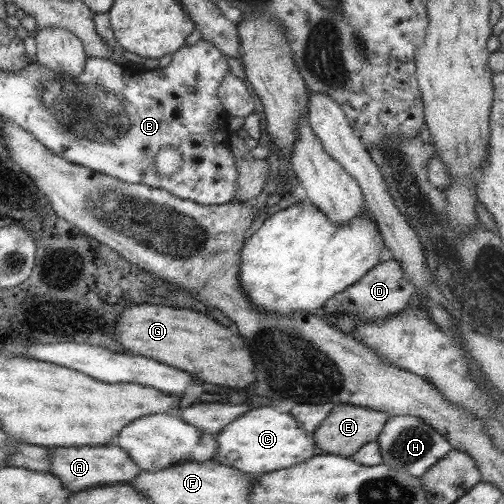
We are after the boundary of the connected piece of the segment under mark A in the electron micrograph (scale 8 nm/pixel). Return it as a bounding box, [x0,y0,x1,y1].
[50,444,140,493]

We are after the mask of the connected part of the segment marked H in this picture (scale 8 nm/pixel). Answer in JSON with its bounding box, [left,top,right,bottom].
[375,416,452,478]

